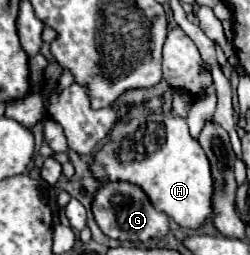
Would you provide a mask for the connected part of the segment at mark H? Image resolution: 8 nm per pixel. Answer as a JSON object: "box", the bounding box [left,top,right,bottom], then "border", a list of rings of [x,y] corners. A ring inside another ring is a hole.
{"box":[90,113,214,229],"border":[[[146,113],[146,115],[130,119],[126,125],[114,129],[112,139],[108,143],[104,143],[104,147],[96,153],[96,159],[90,165],[90,169],[92,169],[94,177],[98,177],[98,179],[102,179],[102,175],[108,173],[108,179],[138,183],[146,191],[146,195],[152,199],[152,205],[158,211],[164,211],[180,227],[198,229],[206,221],[210,221],[214,215],[212,167],[210,167],[210,161],[208,161],[206,153],[202,151],[198,139],[194,139],[190,135],[186,119],[180,119],[174,115],[164,115],[164,113]]]}

